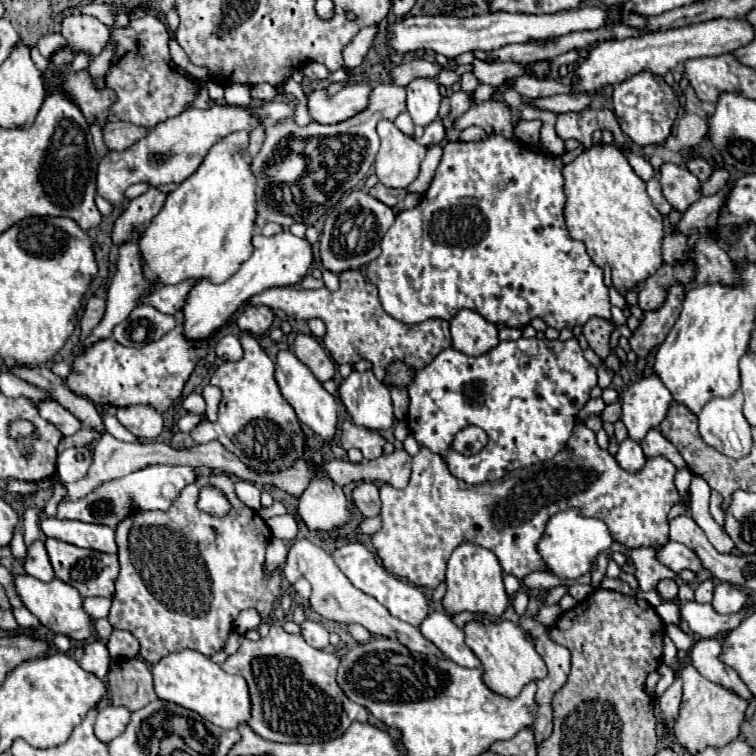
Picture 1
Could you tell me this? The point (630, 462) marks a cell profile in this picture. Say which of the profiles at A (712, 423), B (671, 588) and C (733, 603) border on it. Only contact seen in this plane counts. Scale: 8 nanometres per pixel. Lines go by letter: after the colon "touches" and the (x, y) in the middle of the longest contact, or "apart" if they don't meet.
A: apart
B: apart
C: apart

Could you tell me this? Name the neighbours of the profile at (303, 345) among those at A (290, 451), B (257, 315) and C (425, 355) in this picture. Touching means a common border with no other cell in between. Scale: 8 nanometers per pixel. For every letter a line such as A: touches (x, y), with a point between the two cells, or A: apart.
A: apart
B: apart
C: touches (329, 353)

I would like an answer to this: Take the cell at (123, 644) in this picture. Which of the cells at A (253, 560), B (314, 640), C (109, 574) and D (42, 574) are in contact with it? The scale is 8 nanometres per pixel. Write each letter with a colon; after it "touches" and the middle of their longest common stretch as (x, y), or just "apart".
A: touches (133, 635)
B: apart
C: apart
D: apart

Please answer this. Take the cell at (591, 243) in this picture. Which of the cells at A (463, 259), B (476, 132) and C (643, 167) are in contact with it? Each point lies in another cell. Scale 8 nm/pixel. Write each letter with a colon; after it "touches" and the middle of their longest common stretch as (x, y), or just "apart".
A: touches (567, 226)
B: apart
C: touches (633, 168)

